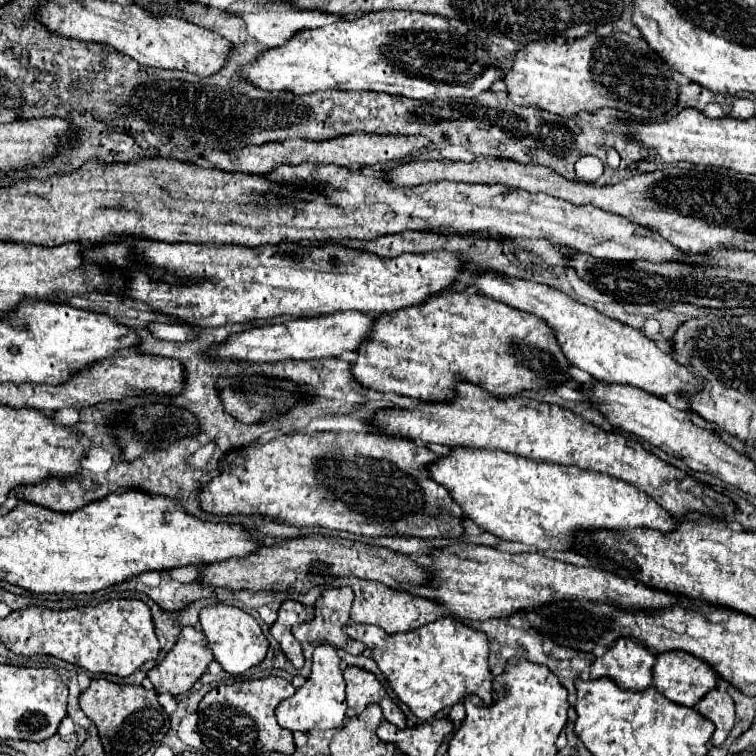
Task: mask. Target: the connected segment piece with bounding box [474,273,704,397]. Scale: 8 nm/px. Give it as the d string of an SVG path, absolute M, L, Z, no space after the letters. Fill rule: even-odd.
M496 273L474 275L474 283L478 285L480 293L484 293L486 297L502 301L520 311L534 313L540 319L544 319L548 327L556 333L556 339L564 355L570 359L570 363L588 371L594 379L602 383L610 383L610 385L620 383L620 385L640 387L642 391L648 391L650 395L656 395L656 397L664 397L668 393L694 395L696 391L704 389L702 381L696 379L688 367L676 363L670 355L662 353L656 347L656 343L650 341L646 335L642 335L638 329L628 327L620 321L614 321L598 313L596 309L570 299L566 293L558 289L552 289L548 285L540 285L534 281L508 279Z

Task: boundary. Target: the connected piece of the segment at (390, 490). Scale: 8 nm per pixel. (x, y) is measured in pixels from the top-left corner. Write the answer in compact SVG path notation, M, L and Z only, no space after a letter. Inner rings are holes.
M290 433L290 435L280 435L274 437L268 443L252 443L242 449L242 463L236 463L236 453L228 453L222 461L222 473L214 477L210 483L206 483L200 491L200 503L202 509L214 515L270 515L280 521L286 521L296 527L324 527L324 529L334 529L334 531L348 531L354 535L362 537L392 537L392 535L410 535L410 537L422 537L422 539L434 539L434 537L446 537L446 539L460 539L464 533L462 519L466 517L462 507L450 499L450 493L436 483L428 467L438 459L426 445L416 443L406 437L398 435L384 435L384 433Z

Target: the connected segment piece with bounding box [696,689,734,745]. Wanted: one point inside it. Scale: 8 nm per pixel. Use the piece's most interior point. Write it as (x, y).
(717, 706)

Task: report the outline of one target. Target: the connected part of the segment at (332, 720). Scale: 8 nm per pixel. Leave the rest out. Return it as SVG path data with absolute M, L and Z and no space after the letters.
M318 645L312 657L312 673L306 683L288 699L276 707L278 725L288 731L310 731L310 729L340 729L346 717L346 683L340 671L340 659L332 645Z

